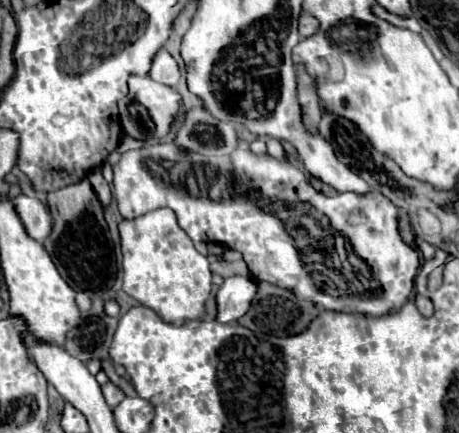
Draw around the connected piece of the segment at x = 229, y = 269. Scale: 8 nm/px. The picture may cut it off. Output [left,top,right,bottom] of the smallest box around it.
[211,259,249,279]

